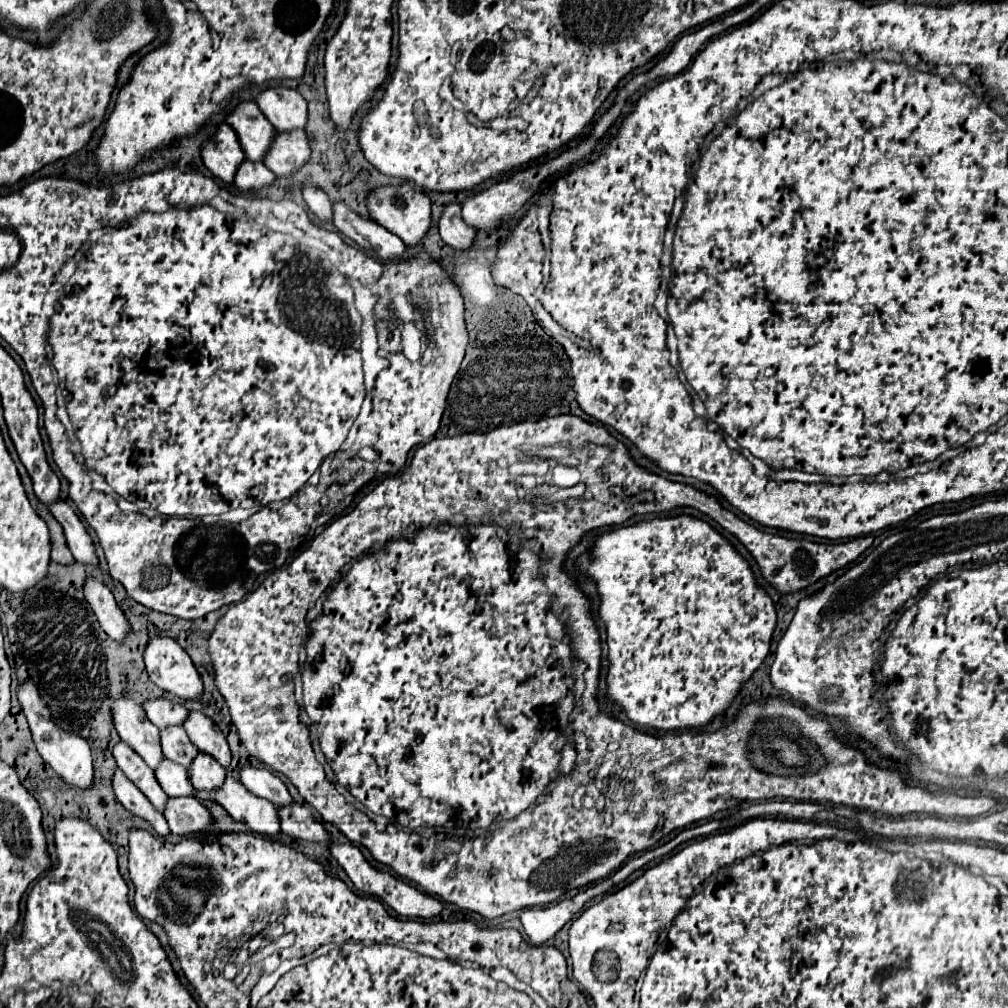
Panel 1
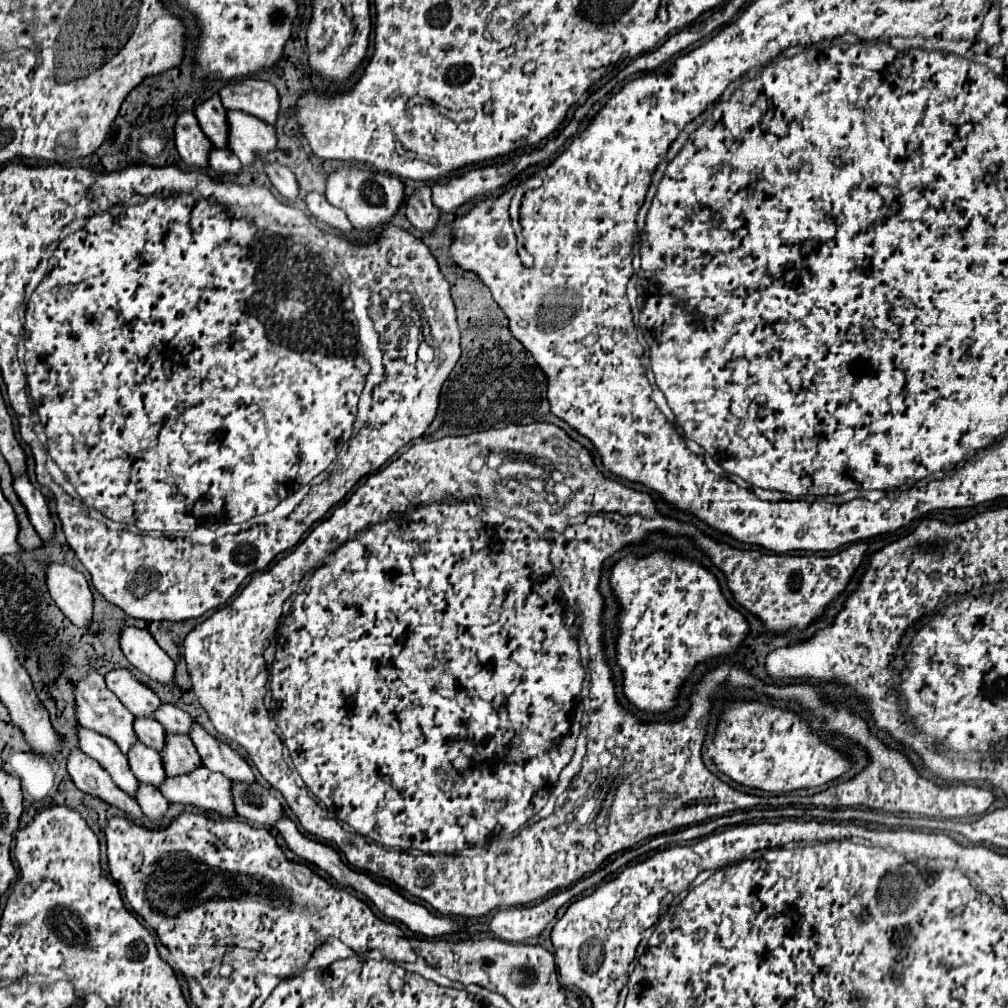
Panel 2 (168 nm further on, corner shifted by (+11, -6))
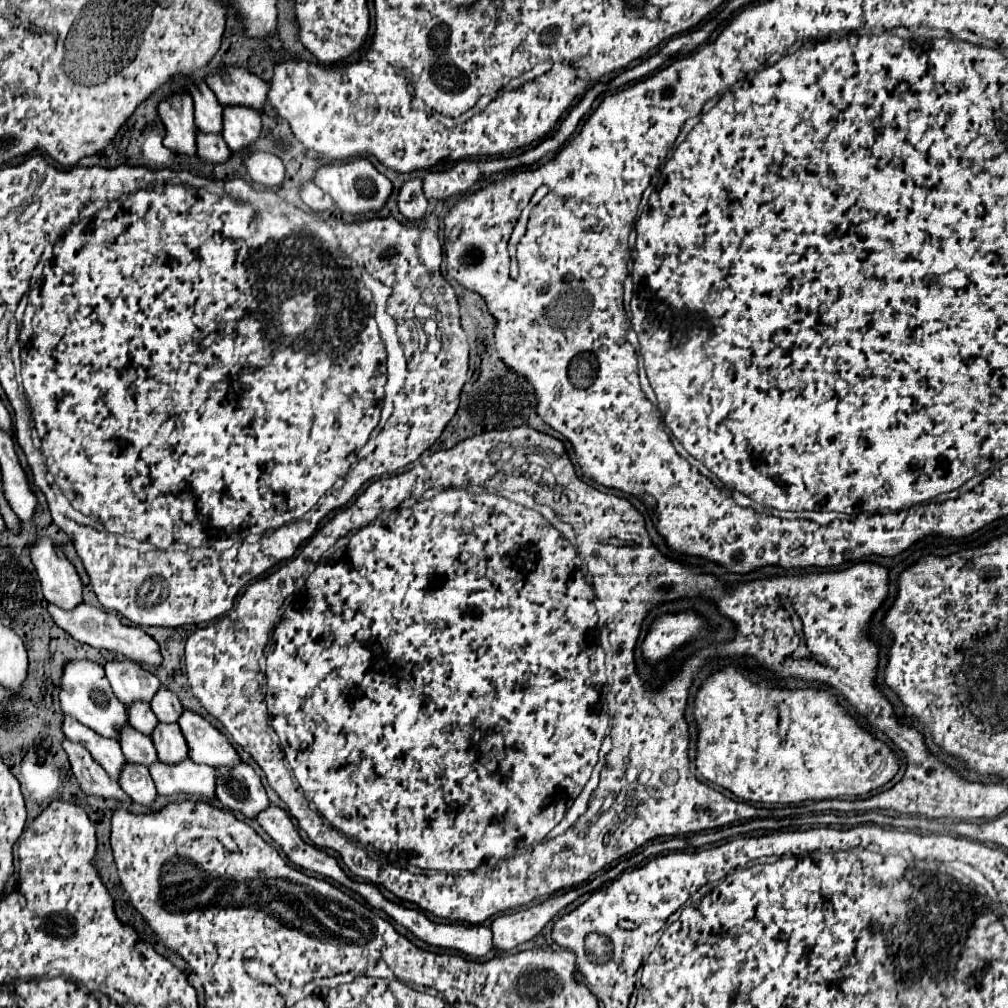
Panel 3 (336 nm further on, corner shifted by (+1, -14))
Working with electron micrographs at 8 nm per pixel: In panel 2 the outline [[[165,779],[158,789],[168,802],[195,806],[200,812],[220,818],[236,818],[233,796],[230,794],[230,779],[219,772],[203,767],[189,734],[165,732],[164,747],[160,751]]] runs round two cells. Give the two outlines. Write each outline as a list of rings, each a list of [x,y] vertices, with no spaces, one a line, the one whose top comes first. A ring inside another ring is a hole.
[[[165,732],[165,743],[160,757],[166,776],[184,775],[196,767],[202,767],[189,734]]]
[[[196,767],[184,775],[165,776],[158,787],[168,802],[195,806],[200,812],[220,818],[236,818],[230,779],[207,767]]]

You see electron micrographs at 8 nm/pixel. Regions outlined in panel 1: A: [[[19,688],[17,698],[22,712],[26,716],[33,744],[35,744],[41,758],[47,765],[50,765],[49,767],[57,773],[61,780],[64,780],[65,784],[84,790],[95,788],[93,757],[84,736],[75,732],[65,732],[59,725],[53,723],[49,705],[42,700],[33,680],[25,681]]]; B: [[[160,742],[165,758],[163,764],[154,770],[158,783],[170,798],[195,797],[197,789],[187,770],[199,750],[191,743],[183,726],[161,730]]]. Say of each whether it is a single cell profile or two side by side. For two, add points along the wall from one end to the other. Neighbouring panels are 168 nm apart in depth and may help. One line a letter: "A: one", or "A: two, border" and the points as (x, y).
A: one
B: two, border (164, 758), (168, 758), (177, 765), (179, 764), (187, 769)

